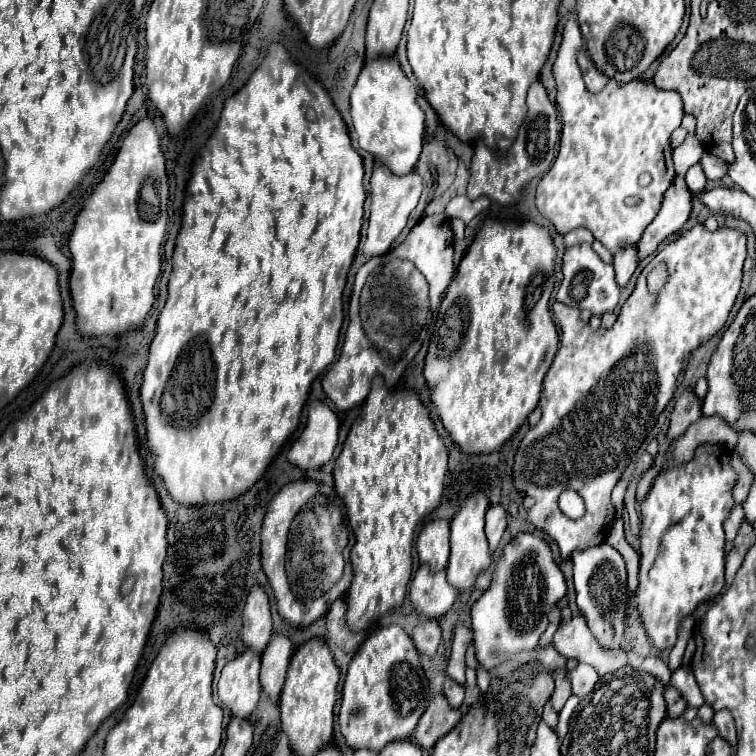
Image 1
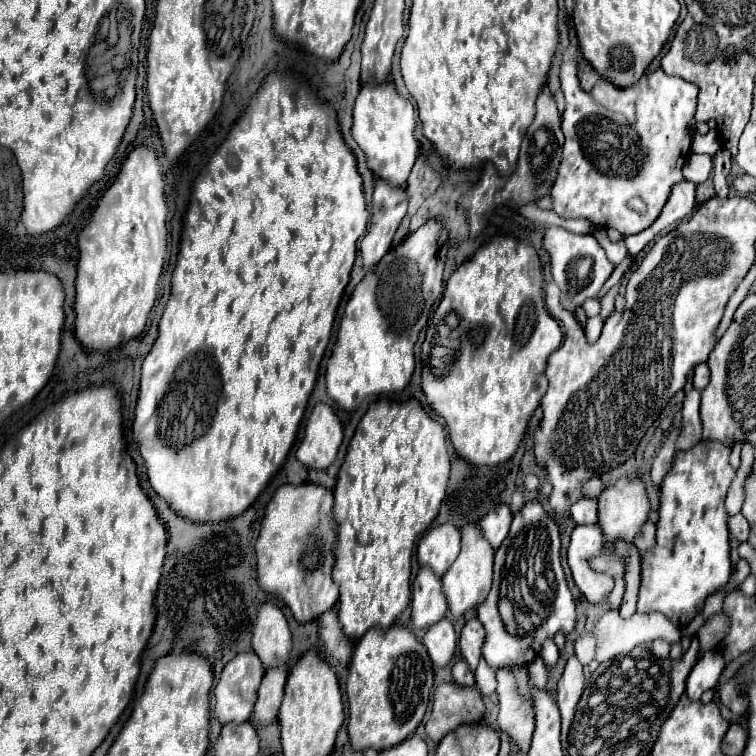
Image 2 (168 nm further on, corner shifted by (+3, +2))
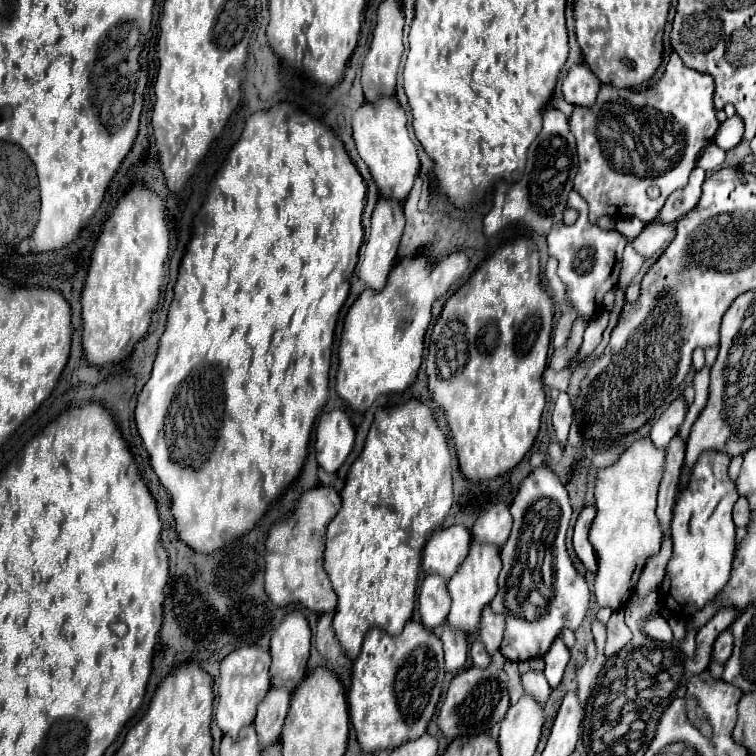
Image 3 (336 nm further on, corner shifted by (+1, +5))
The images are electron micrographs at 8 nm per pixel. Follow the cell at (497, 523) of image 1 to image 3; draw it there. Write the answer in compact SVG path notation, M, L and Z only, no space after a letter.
M496 504L472 526L472 536L480 542L490 542L494 546L504 546L512 528L512 516L506 504Z

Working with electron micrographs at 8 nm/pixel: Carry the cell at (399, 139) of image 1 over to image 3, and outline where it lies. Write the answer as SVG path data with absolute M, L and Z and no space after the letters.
M378 98L376 102L364 102L352 116L352 136L360 158L368 164L378 190L386 198L404 200L420 170L416 146L410 140L406 128L406 112L396 98Z

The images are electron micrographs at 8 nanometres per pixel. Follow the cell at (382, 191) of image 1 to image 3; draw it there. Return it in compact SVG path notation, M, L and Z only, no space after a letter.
M380 198L374 212L372 212L372 226L370 226L370 238L366 244L366 252L364 252L364 260L360 264L360 280L372 288L372 290L382 290L382 286L386 284L386 276L392 270L394 262L396 262L396 254L398 254L398 244L402 238L402 230L404 230L404 212L402 212L402 202L392 200L392 198Z

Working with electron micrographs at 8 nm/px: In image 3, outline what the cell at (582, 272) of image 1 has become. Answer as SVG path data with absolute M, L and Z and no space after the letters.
M586 212L578 216L578 220L570 226L556 224L546 234L548 242L548 254L558 260L558 276L566 286L566 294L570 298L570 304L578 310L578 316L590 320L602 302L602 296L616 286L616 268L618 260L628 244L628 240L614 232L604 232L598 226L588 222Z

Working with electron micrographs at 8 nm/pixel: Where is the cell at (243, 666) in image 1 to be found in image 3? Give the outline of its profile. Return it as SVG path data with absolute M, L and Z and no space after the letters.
M242 646L242 650L234 650L220 662L220 700L216 708L216 724L224 734L238 734L242 726L254 722L256 706L266 696L270 688L270 654L258 646Z

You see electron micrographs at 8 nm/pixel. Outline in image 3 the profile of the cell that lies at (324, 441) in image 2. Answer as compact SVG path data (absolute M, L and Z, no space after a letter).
M330 410L320 416L316 428L316 462L326 472L336 472L354 446L354 428L342 410Z

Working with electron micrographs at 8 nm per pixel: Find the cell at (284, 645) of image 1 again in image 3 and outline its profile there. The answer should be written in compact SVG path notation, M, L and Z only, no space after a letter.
M272 686L264 700L258 704L258 714L254 720L258 742L264 748L266 744L272 744L280 738L280 730L284 724L284 718L288 714L288 702L290 702L290 690Z

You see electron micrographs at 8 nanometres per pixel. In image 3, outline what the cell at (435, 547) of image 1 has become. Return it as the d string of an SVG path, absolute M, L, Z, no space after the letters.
M450 526L436 530L422 552L422 568L424 572L442 574L442 578L450 578L460 562L468 554L470 546L470 530L464 526Z

